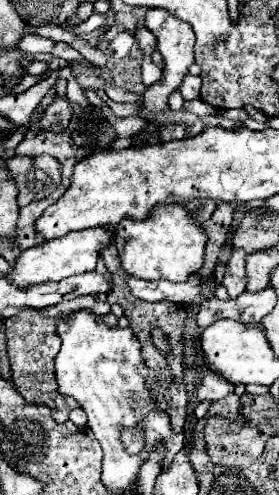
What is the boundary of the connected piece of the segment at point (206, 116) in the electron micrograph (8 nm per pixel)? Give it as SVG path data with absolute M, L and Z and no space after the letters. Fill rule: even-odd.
M200 98L184 102L183 109L194 113L194 115L198 115L204 121L204 127L214 127L216 121L218 121L216 109L212 109L211 105L208 105Z

